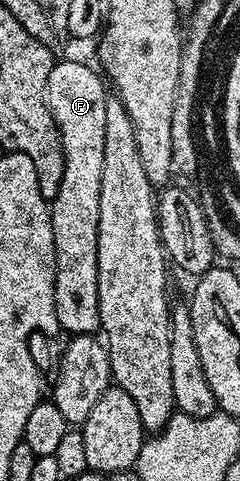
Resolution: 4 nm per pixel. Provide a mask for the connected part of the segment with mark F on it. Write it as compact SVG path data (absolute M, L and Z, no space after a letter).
M67 59L56 62L55 67L49 73L47 82L47 108L53 113L53 121L59 130L61 145L65 153L65 173L61 177L61 185L57 189L54 199L50 200L51 220L53 221L53 241L55 242L55 260L57 269L55 270L55 312L60 328L65 332L71 331L72 336L89 335L100 330L99 326L99 298L97 297L97 221L99 220L99 202L101 201L101 169L105 161L105 105L109 98L108 88L105 86L105 79L98 70L86 67L83 63L78 63L75 59Z

